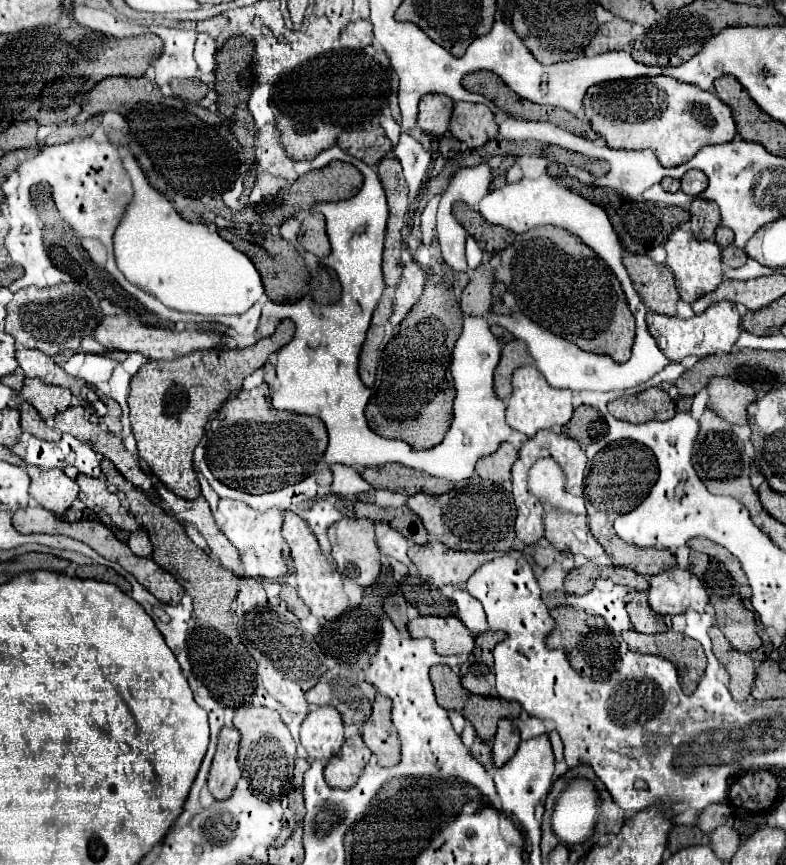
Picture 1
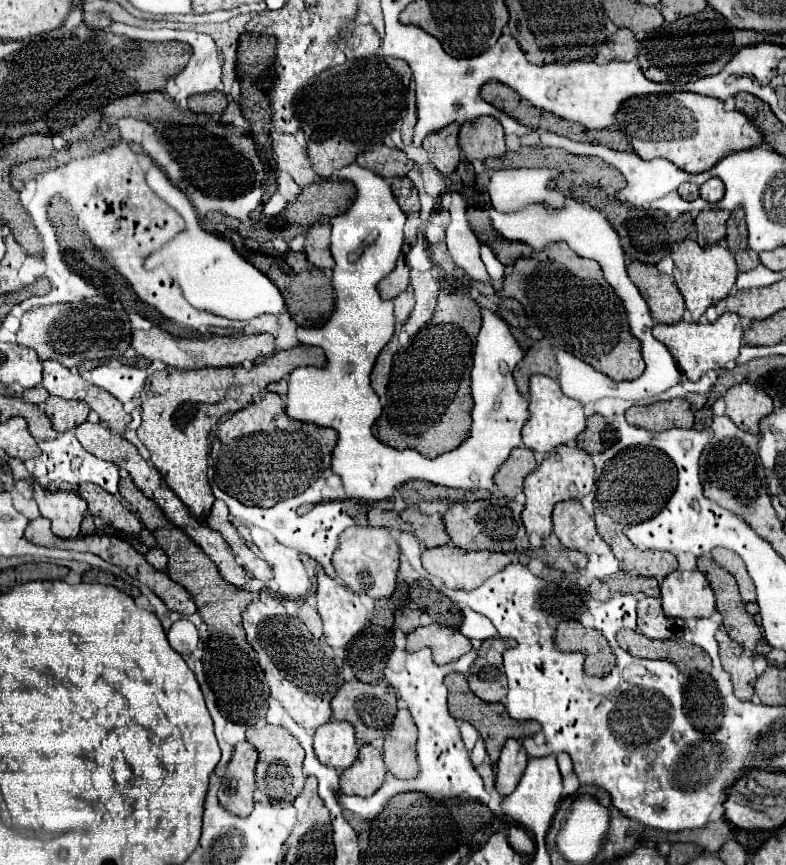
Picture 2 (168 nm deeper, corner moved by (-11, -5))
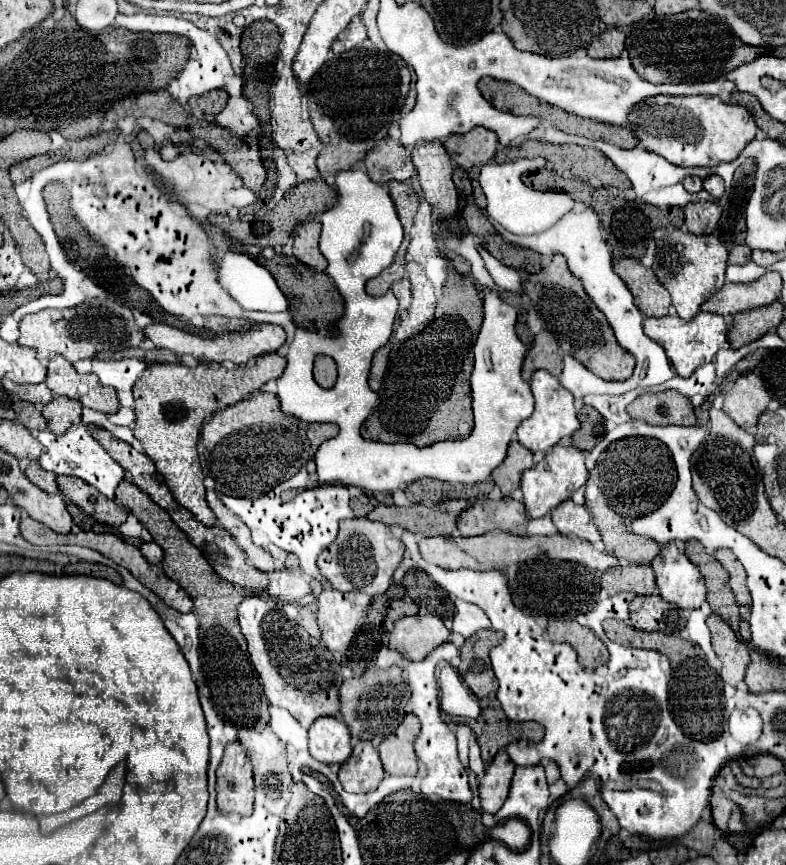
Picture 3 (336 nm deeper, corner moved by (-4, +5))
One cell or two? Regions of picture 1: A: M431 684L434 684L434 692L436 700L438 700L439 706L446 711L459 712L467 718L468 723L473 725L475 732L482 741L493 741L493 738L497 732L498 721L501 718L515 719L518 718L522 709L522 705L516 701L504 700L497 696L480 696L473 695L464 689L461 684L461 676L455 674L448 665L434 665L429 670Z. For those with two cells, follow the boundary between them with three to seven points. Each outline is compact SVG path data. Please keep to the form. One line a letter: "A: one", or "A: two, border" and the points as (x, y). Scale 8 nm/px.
A: one

